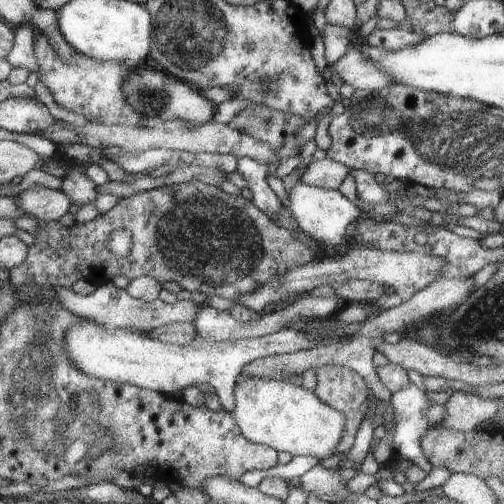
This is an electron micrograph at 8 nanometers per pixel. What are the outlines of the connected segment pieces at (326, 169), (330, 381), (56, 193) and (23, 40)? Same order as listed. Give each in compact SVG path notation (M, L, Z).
M313 160L305 167L300 182L321 189L337 189L348 174L348 169L339 162L330 160Z
M337 366L317 368L315 374L317 386L315 386L315 390L313 391L314 396L321 403L341 412L341 415L344 417L344 426L334 451L342 454L346 453L352 447L354 435L367 412L367 408L369 408L369 404L372 403L367 395L367 386L355 372Z
M32 185L16 196L16 203L39 221L57 221L72 205L70 199L59 190L49 190Z
M22 23L13 28L15 40L12 44L12 51L5 56L9 65L23 68L26 72L32 73L37 71L36 57L32 50L32 39L35 32L29 23Z

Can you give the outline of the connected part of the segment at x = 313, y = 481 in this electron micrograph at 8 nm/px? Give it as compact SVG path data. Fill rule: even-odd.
M317 464L299 476L299 487L303 491L319 495L348 495L345 480L336 474L337 469L324 469Z

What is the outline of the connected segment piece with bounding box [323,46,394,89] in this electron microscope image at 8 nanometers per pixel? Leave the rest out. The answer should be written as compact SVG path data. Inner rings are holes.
M353 46L333 65L327 66L323 74L328 78L332 73L337 74L343 83L355 89L381 89L394 82L393 77L376 67Z

